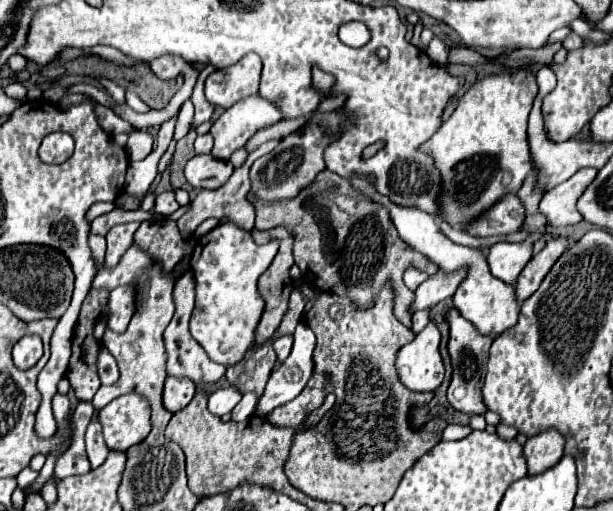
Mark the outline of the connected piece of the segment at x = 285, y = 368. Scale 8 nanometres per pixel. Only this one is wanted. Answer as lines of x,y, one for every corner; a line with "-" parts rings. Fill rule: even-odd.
300,322
294,332
294,346
290,356
272,372
266,390
256,406
256,414
270,414
274,408
294,400
312,376
314,362
314,332

